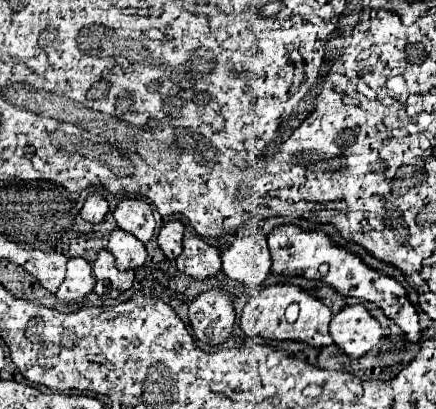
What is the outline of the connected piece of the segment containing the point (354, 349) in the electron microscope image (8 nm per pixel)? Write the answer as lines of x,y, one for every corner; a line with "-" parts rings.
363,304
345,306
333,316
329,332
335,344
351,358
369,352
381,340
381,326

